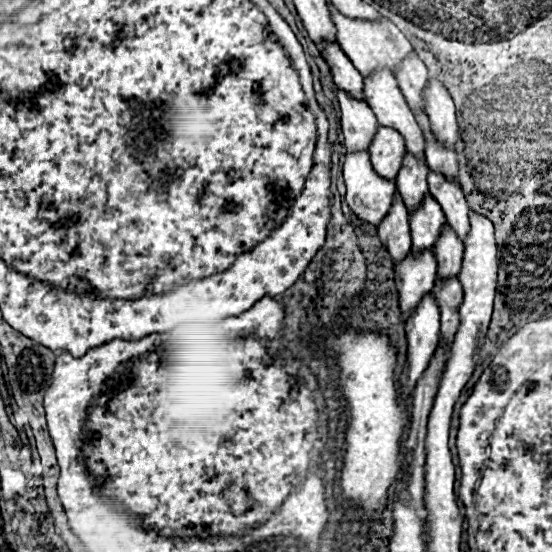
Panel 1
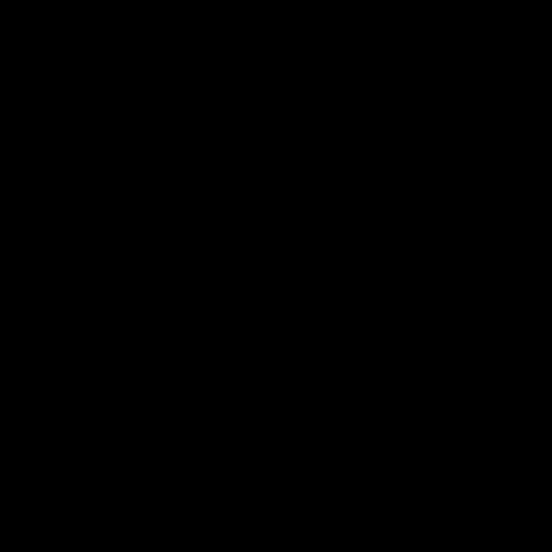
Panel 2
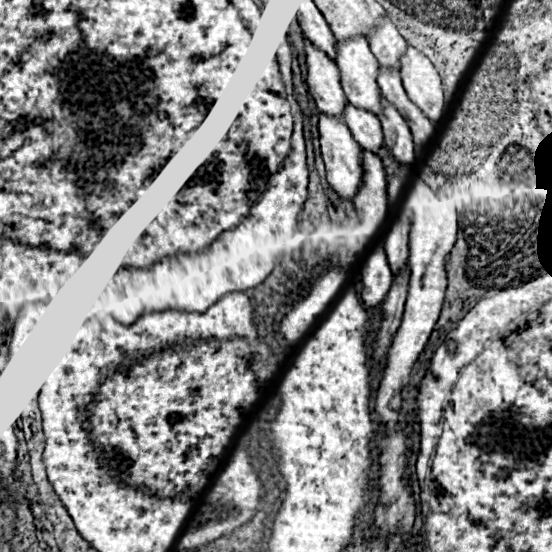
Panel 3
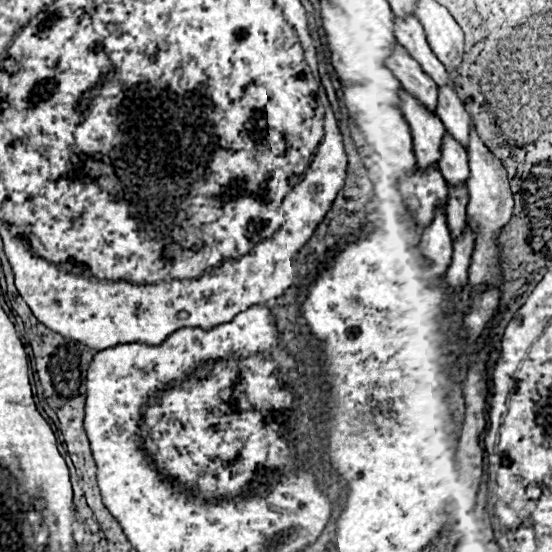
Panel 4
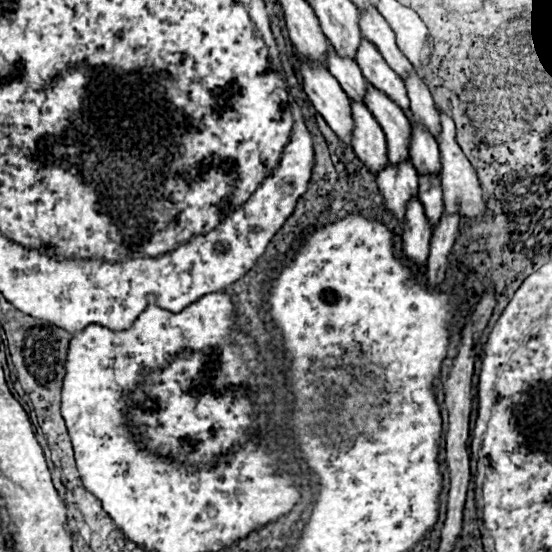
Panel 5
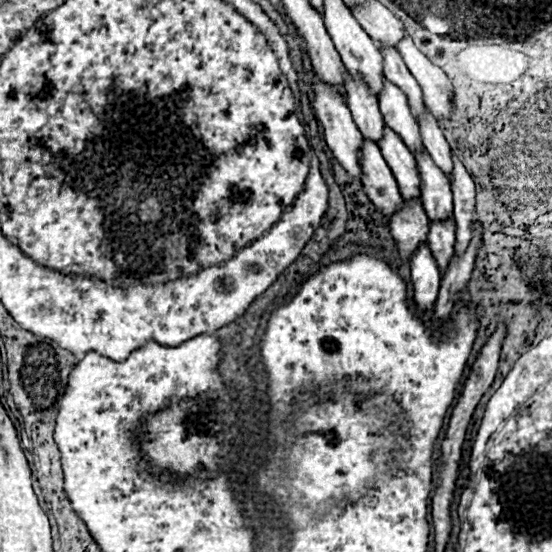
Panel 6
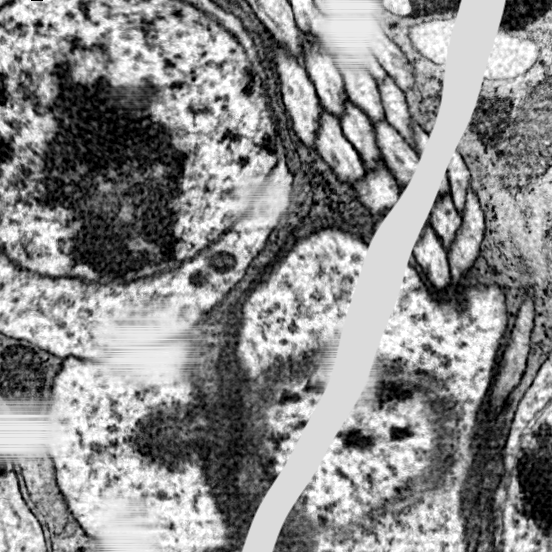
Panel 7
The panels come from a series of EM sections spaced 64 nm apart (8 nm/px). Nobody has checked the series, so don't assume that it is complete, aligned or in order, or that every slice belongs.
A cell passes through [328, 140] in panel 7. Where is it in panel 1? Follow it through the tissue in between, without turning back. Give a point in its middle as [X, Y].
[394, 232]

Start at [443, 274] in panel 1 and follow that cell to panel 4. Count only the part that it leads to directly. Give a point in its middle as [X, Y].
[454, 165]

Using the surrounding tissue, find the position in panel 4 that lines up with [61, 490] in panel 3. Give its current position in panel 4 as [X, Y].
[115, 515]

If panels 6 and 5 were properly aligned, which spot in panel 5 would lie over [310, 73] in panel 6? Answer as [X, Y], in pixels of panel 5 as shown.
[280, 28]

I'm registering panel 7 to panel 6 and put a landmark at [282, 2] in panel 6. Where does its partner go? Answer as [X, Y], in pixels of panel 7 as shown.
[254, 0]

